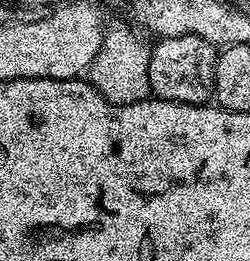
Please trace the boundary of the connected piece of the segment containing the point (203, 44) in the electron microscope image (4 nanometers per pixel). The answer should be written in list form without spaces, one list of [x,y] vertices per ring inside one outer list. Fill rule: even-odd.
[[[185,34],[175,38],[164,38],[155,41],[150,50],[150,63],[148,64],[148,80],[153,97],[163,98],[165,102],[186,102],[190,106],[200,106],[209,103],[215,97],[214,77],[219,51],[208,40],[200,36]]]

